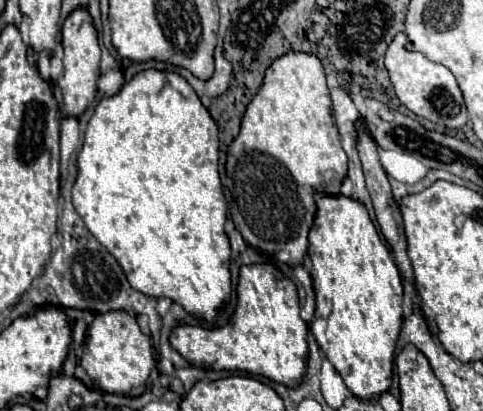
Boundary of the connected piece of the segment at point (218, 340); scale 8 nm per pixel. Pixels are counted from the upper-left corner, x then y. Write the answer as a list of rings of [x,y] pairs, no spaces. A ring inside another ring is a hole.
[[[272,264],[242,266],[238,278],[238,304],[234,326],[206,330],[200,326],[180,326],[172,330],[172,348],[190,364],[210,366],[212,370],[244,370],[264,376],[284,386],[298,386],[308,366],[308,326],[300,318],[300,302],[294,283]]]

